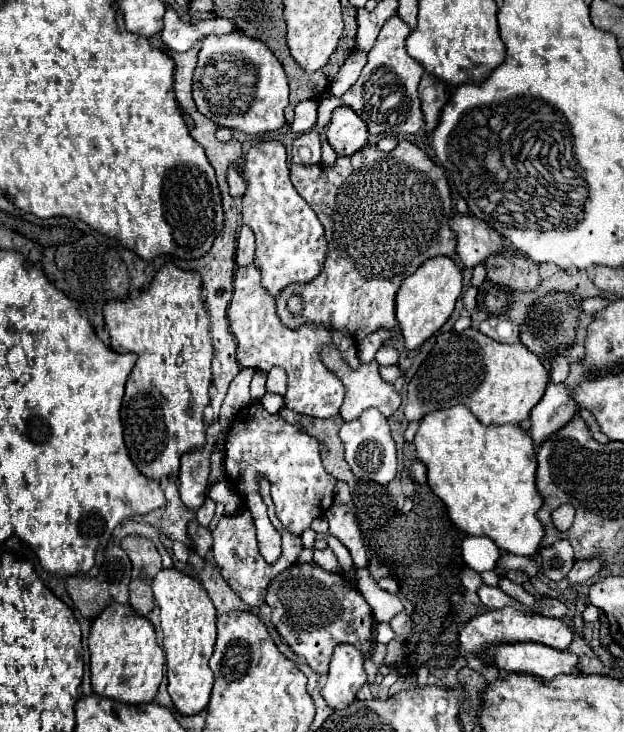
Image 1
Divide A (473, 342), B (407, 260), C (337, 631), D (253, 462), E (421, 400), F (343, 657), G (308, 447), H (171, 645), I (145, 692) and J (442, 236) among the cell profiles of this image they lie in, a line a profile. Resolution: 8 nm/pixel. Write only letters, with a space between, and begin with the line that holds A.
A E
B J
C
D G
F
H
I

